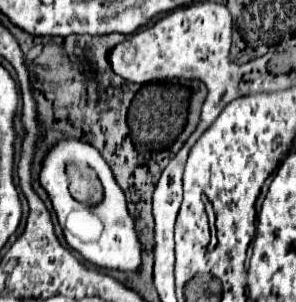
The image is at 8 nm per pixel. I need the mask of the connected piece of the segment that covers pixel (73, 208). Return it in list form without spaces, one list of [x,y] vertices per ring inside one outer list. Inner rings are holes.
[[[63,140],[59,142],[49,156],[43,162],[39,180],[43,184],[43,188],[47,190],[51,202],[53,202],[53,210],[57,212],[59,224],[63,228],[65,240],[71,248],[75,248],[87,262],[99,266],[99,268],[109,268],[109,270],[121,270],[121,272],[131,272],[137,270],[141,264],[141,252],[143,246],[139,242],[139,234],[135,228],[135,218],[131,216],[129,208],[127,208],[127,198],[125,192],[121,190],[121,186],[117,184],[109,164],[101,158],[101,154],[97,152],[97,148],[93,148],[91,144],[79,142],[79,140]],[[73,142],[75,142],[75,158],[73,158]],[[71,160],[81,160],[87,166],[91,166],[103,188],[105,188],[105,198],[99,206],[85,206],[81,202],[77,202],[71,192],[69,192],[69,180],[67,180],[67,164]]]

